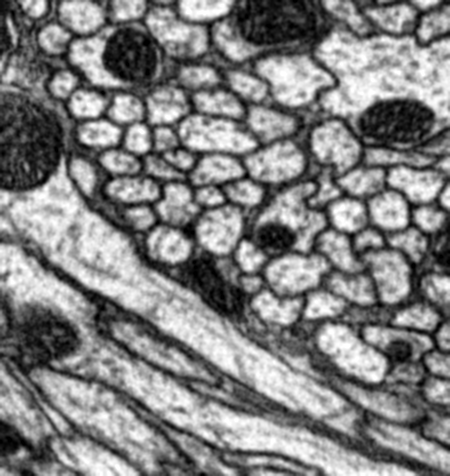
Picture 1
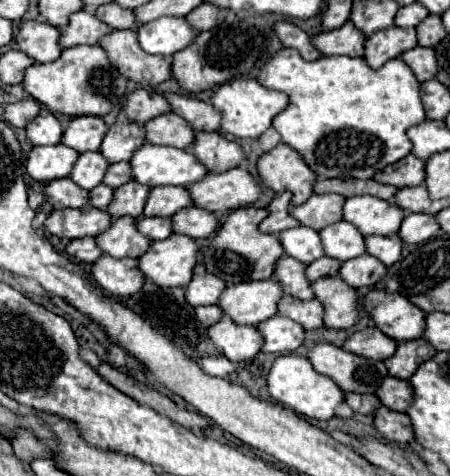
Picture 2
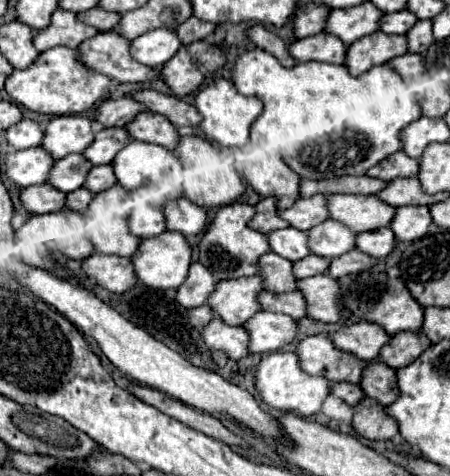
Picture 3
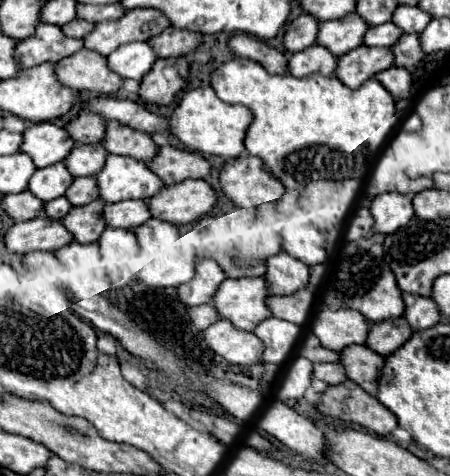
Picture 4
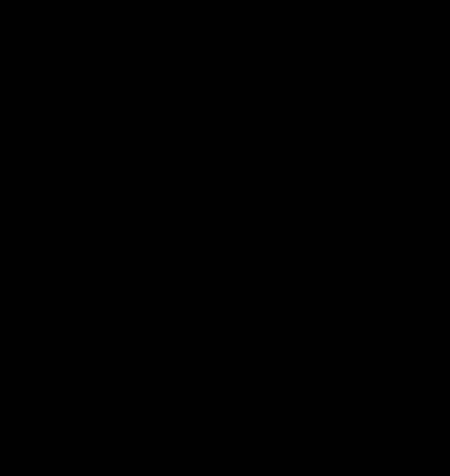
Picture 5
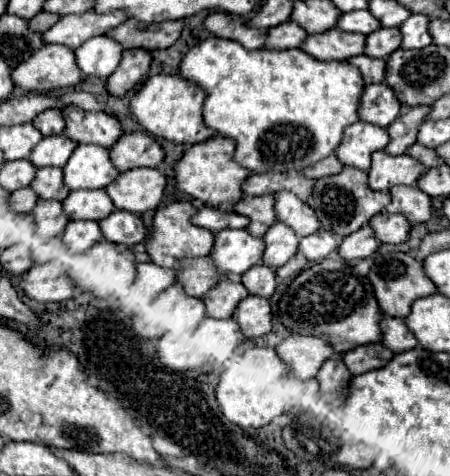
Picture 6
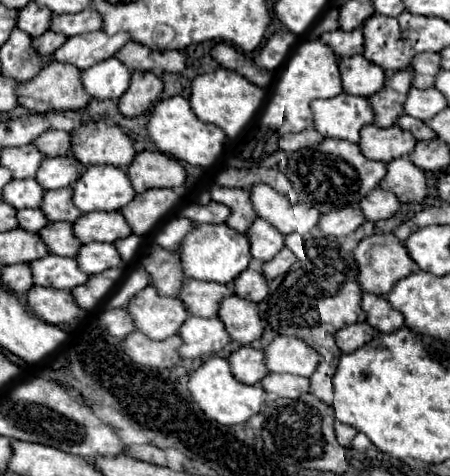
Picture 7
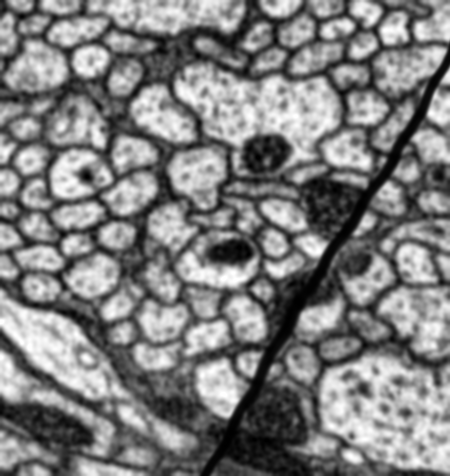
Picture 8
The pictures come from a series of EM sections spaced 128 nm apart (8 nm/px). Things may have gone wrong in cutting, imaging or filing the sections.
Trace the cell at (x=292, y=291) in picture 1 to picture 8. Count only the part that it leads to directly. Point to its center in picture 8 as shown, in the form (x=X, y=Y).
(x=156, y=324)

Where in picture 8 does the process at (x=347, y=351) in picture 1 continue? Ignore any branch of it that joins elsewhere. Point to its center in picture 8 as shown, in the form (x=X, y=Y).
(x=218, y=389)

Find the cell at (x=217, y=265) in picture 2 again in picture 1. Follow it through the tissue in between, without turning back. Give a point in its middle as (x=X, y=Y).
(x=283, y=224)

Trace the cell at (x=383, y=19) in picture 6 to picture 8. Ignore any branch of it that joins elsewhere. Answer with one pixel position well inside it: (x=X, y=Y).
(x=369, y=14)

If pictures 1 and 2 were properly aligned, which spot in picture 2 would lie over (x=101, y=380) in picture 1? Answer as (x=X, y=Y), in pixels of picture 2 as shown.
(x=69, y=406)

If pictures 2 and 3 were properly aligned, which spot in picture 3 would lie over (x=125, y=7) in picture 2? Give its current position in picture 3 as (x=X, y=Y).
(x=127, y=11)

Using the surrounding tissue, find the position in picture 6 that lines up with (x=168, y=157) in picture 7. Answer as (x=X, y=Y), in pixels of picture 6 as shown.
(x=137, y=136)

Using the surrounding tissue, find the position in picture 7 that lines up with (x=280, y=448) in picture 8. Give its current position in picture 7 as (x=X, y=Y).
(x=290, y=463)

